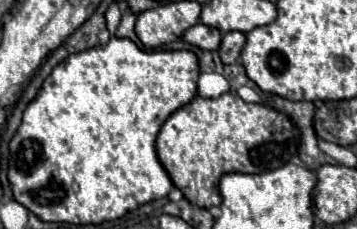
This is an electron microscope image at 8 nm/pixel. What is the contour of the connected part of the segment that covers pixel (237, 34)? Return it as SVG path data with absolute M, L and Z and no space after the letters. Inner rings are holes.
M230 31L222 37L222 45L220 45L220 59L230 65L230 63L236 63L242 49L244 49L244 43L246 43L246 35L242 31Z

